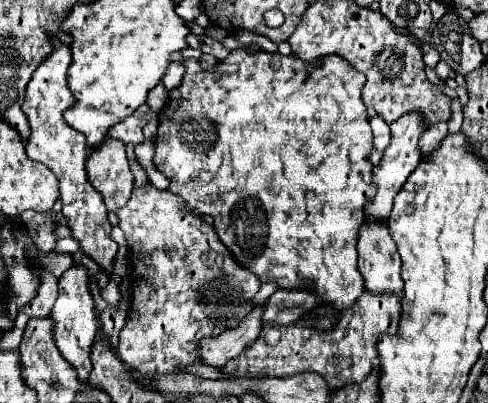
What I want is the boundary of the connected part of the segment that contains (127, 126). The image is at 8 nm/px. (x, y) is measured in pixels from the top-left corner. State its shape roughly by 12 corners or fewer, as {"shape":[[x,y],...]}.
{"shape":[[143,103],[127,121],[111,127],[111,139],[143,143],[153,111]]}

